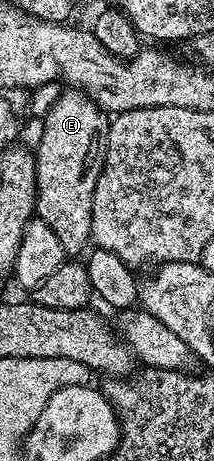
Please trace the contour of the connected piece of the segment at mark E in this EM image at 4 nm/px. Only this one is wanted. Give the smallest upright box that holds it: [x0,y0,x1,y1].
[33,89,108,257]

